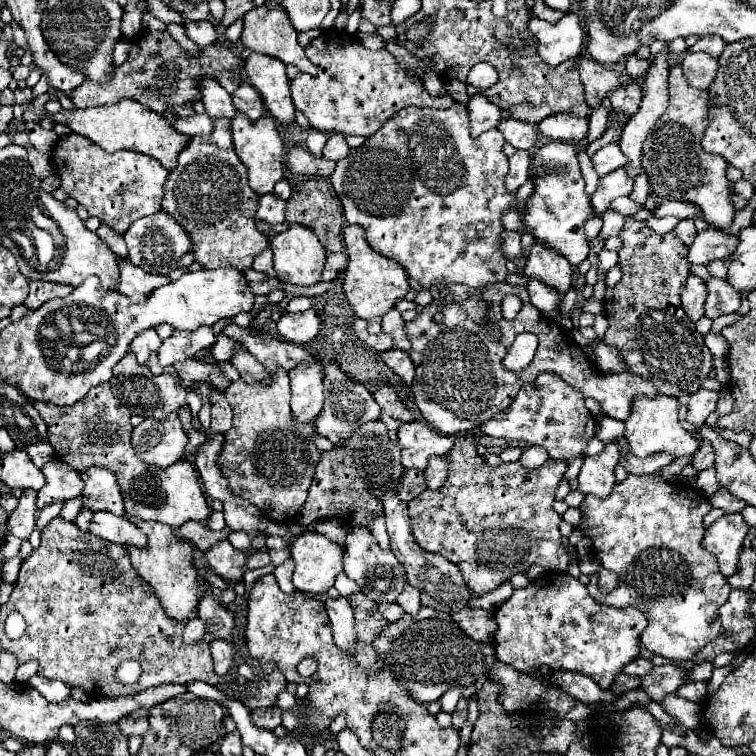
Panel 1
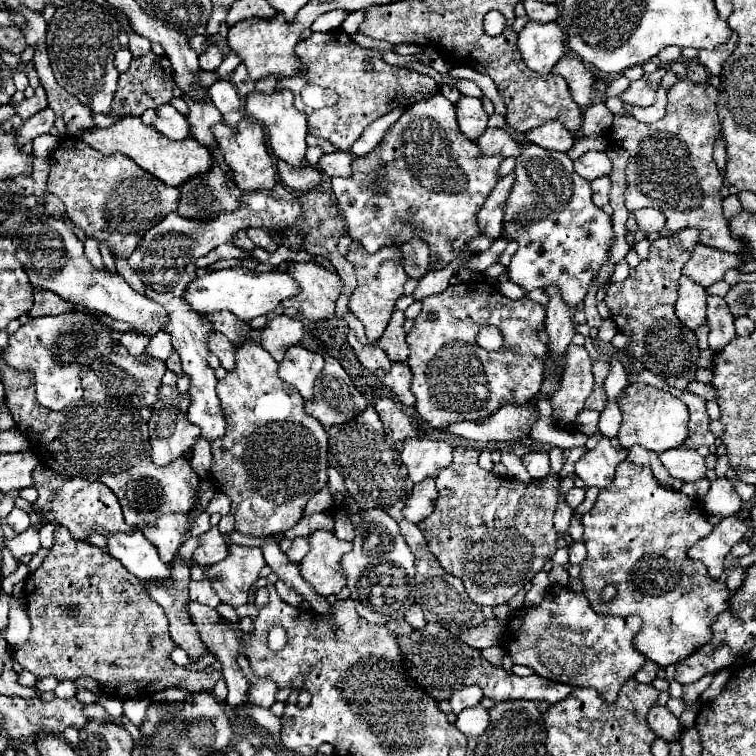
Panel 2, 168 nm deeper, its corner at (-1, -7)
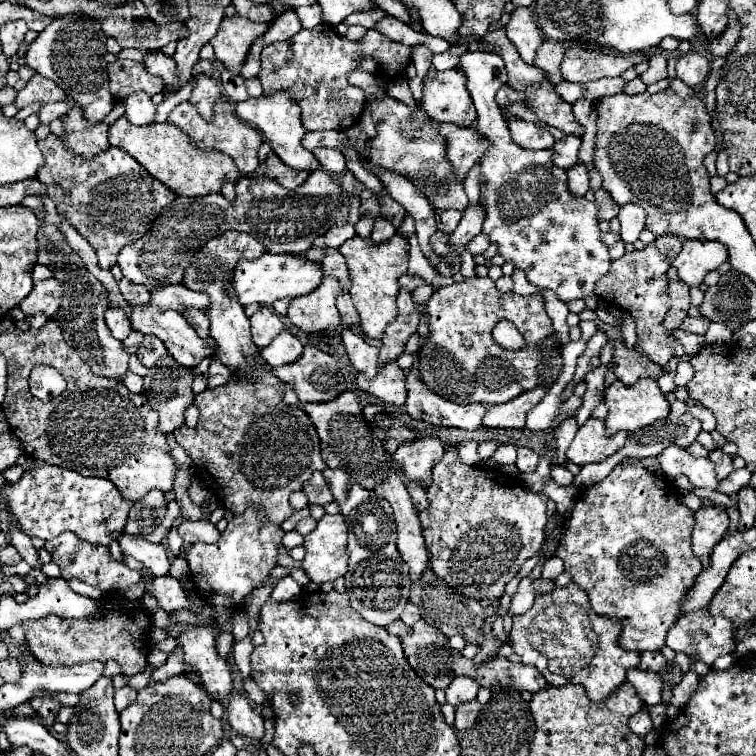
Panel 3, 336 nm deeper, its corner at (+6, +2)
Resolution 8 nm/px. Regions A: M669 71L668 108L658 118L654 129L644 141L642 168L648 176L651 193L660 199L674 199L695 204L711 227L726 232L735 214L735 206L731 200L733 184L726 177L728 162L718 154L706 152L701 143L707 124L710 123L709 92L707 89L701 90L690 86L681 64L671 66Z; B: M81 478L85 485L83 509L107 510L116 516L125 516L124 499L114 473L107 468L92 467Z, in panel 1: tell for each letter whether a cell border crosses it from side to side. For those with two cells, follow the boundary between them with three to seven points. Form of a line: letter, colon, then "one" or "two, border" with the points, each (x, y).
A: one
B: one

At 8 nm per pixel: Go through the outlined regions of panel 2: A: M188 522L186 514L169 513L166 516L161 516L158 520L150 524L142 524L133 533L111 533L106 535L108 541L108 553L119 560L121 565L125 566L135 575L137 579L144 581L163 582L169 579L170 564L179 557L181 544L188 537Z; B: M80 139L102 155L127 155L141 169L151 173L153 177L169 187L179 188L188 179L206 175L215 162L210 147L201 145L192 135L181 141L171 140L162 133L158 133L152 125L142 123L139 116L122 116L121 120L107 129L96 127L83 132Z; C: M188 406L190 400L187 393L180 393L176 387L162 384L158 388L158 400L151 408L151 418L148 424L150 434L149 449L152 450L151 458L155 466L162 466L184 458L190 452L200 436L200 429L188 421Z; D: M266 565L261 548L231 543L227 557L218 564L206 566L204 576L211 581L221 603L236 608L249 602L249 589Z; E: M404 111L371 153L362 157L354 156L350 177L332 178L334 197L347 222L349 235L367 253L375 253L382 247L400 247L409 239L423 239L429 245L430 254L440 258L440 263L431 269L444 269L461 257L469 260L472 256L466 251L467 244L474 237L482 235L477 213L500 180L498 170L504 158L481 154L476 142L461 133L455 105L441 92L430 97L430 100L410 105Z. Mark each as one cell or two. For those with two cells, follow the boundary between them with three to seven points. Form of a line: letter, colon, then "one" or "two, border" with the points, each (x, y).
A: two, border (136, 529), (154, 546), (158, 556), (169, 564)
B: one
C: one
D: one
E: one

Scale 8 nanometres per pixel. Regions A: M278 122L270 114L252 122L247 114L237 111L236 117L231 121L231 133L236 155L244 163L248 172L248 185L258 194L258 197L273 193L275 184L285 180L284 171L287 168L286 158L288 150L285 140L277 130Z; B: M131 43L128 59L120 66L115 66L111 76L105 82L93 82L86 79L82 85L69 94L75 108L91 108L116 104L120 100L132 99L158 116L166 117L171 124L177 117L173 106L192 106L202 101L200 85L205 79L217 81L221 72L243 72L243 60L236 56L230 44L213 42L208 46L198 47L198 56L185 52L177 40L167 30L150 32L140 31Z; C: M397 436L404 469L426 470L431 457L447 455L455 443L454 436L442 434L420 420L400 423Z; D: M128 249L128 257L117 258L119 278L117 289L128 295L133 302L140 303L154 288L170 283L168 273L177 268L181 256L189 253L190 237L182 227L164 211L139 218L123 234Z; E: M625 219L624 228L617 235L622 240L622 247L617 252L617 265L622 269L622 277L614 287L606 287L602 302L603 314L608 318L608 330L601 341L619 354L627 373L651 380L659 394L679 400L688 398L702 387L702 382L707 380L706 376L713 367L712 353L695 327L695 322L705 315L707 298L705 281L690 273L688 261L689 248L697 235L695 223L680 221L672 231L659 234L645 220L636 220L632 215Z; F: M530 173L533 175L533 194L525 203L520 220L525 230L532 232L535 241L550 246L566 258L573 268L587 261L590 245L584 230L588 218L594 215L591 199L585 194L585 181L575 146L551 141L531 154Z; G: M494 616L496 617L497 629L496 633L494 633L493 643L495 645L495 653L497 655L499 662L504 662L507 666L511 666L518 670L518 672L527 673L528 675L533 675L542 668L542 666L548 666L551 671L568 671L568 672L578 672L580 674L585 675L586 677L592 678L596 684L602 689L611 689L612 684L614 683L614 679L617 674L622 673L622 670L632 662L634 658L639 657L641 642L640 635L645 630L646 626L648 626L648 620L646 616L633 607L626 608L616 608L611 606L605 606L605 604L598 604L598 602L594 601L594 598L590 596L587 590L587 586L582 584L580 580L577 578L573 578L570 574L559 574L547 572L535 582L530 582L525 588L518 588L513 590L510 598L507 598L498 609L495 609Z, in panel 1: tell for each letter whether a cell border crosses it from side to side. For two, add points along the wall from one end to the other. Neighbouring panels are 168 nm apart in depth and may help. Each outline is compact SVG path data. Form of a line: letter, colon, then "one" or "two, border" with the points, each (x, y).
A: one
B: one
C: one
D: two, border (128, 257), (136, 265), (139, 265), (149, 273), (166, 275)
E: two, border (690, 273), (681, 288), (680, 300), (683, 311), (694, 322)
F: one
G: one

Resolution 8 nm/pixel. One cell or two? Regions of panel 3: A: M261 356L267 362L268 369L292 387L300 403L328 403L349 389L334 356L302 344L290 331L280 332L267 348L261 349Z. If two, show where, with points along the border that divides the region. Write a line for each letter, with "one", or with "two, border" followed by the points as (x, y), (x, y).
A: two, border (305, 345), (302, 354), (294, 362), (286, 363), (282, 366), (268, 367)

